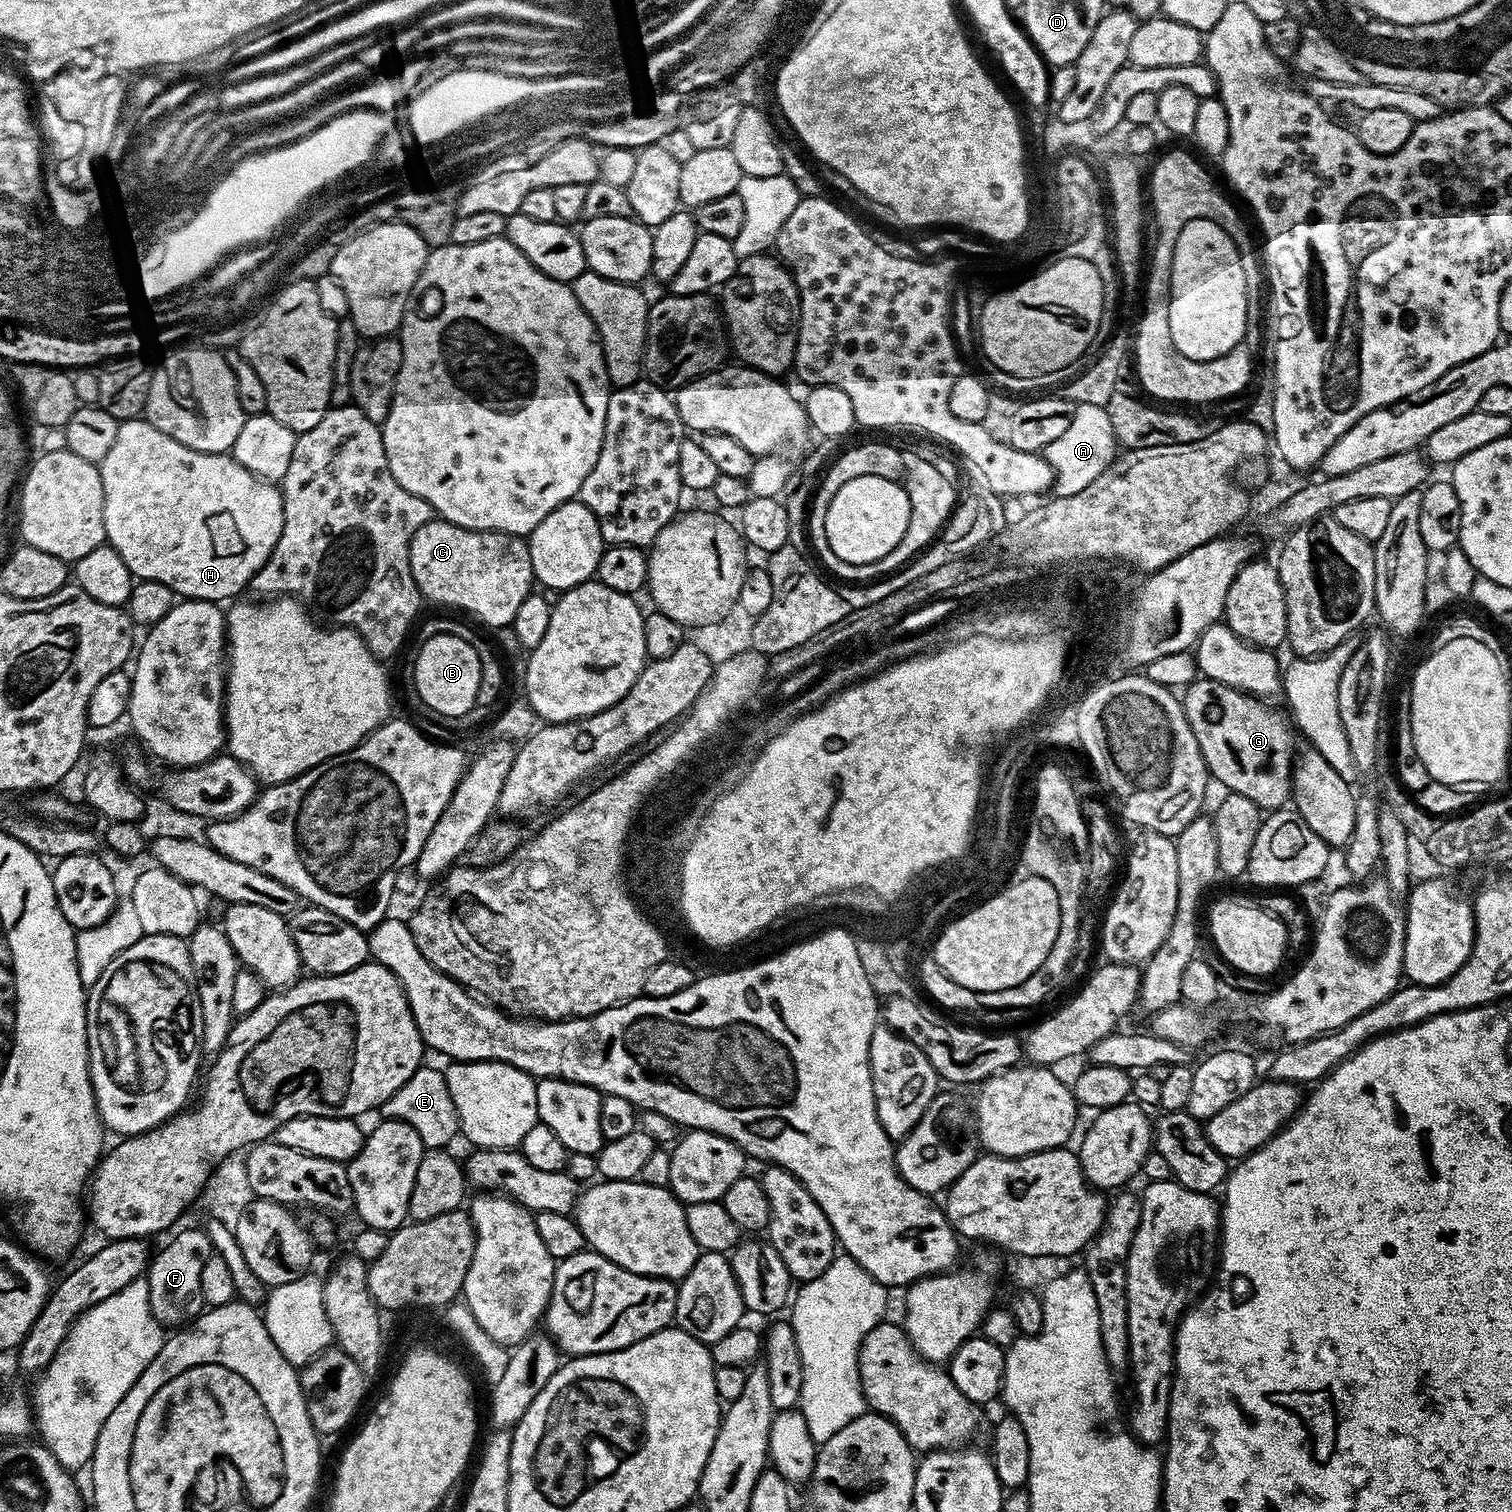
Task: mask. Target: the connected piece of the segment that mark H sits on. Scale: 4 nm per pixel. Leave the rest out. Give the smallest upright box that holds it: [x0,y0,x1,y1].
[98,419,284,602]

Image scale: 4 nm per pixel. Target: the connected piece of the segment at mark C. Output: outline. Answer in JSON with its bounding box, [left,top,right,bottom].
[410,518,534,628]

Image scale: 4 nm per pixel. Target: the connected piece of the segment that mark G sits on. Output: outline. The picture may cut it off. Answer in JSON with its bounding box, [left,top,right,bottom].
[1182,678,1298,810]

